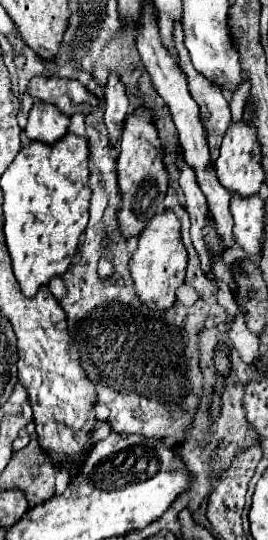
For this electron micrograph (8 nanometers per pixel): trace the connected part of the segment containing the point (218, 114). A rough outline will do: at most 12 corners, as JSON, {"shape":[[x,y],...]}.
{"shape":[[175,23],[173,43],[189,93],[201,109],[211,157],[231,125],[221,87],[195,71]]}

